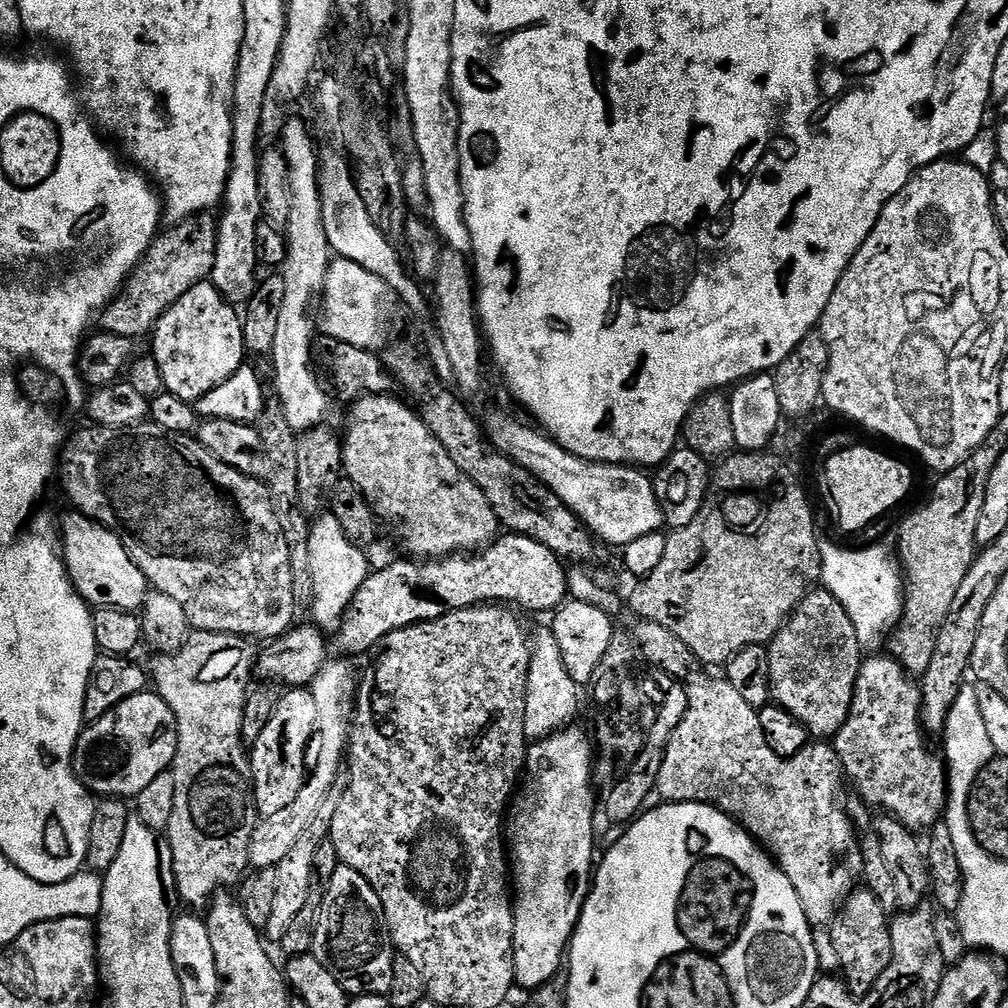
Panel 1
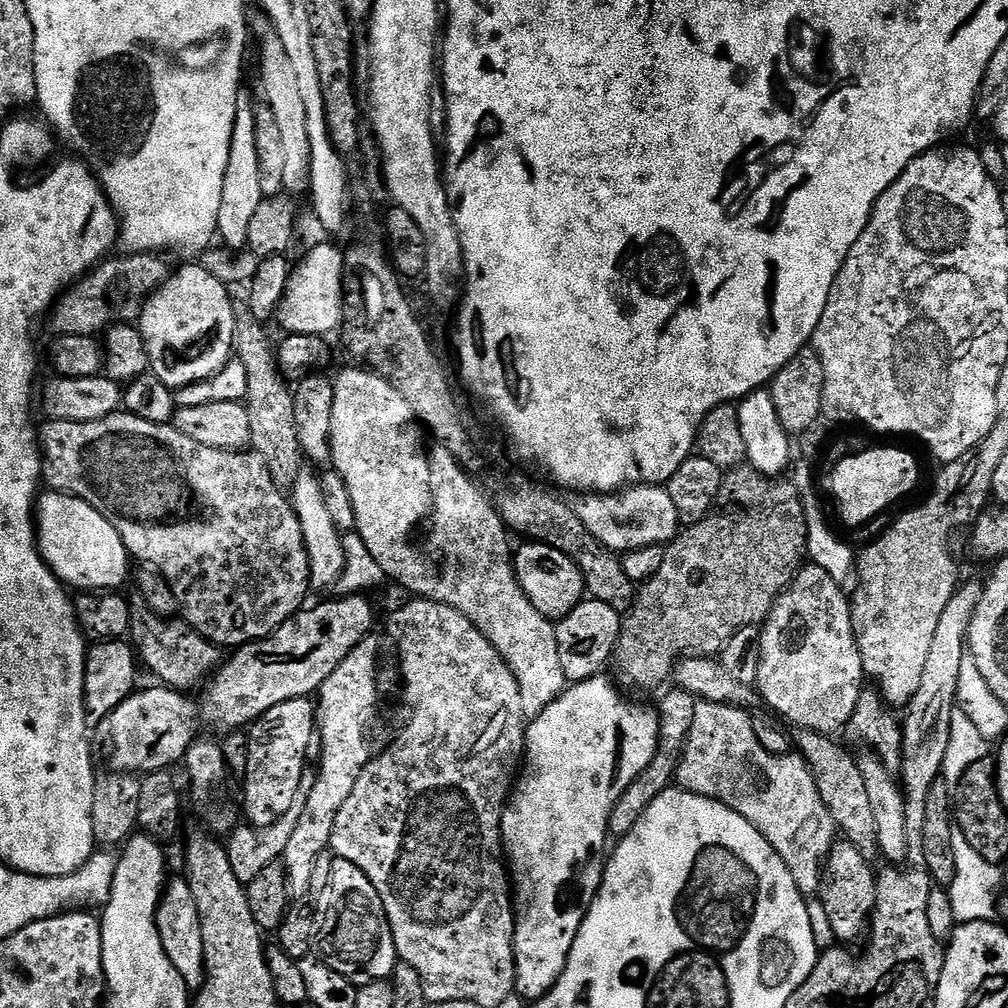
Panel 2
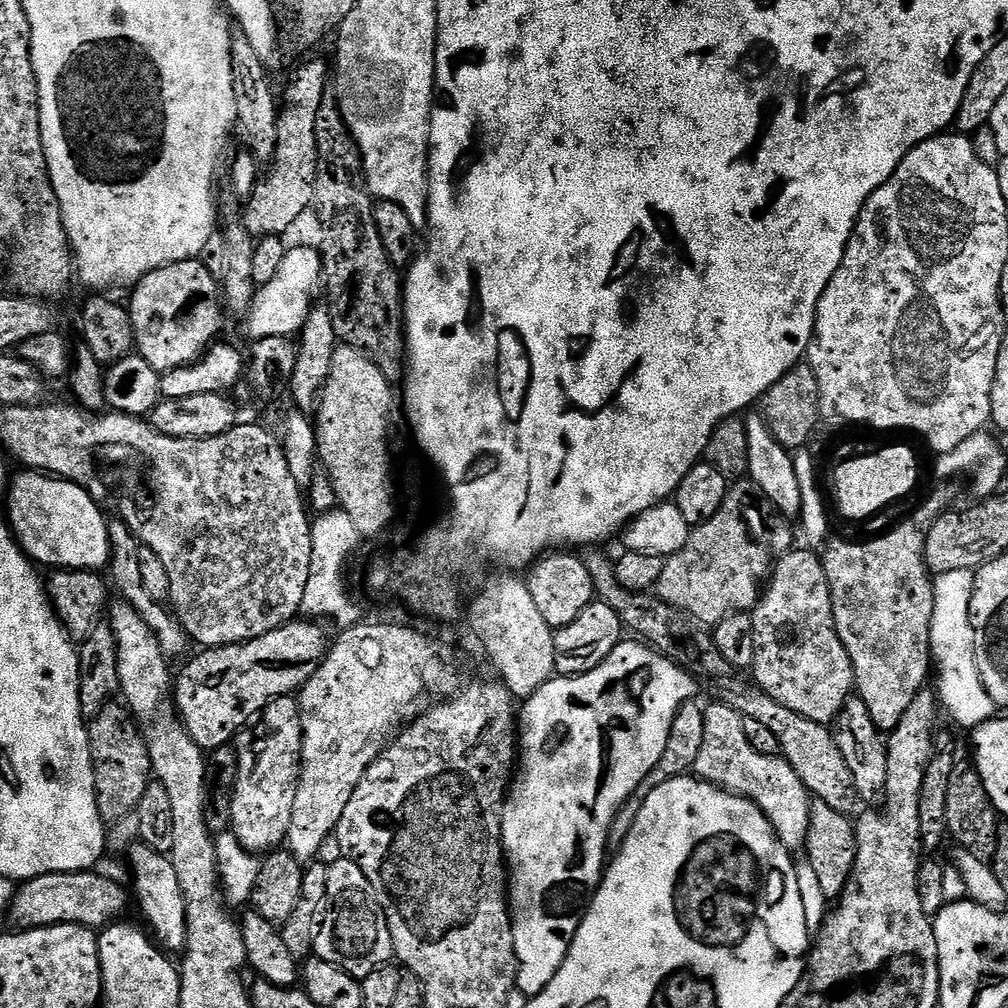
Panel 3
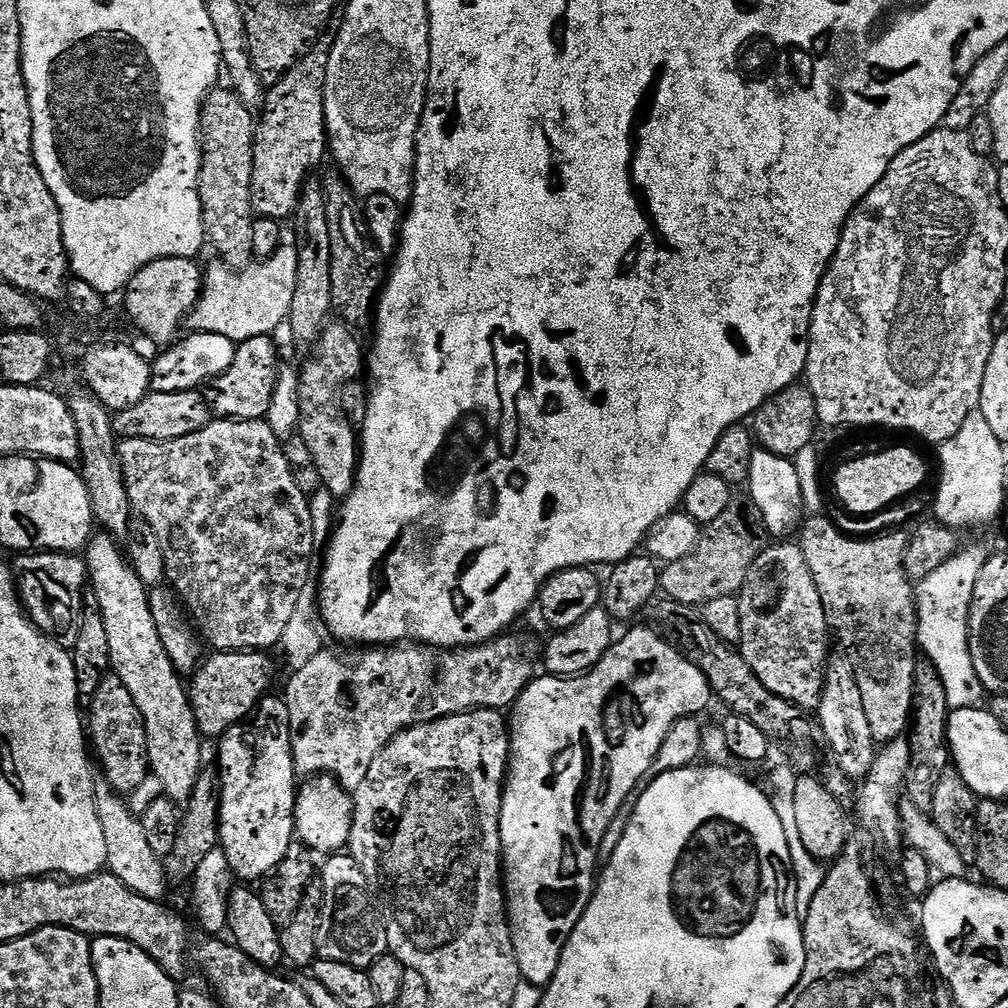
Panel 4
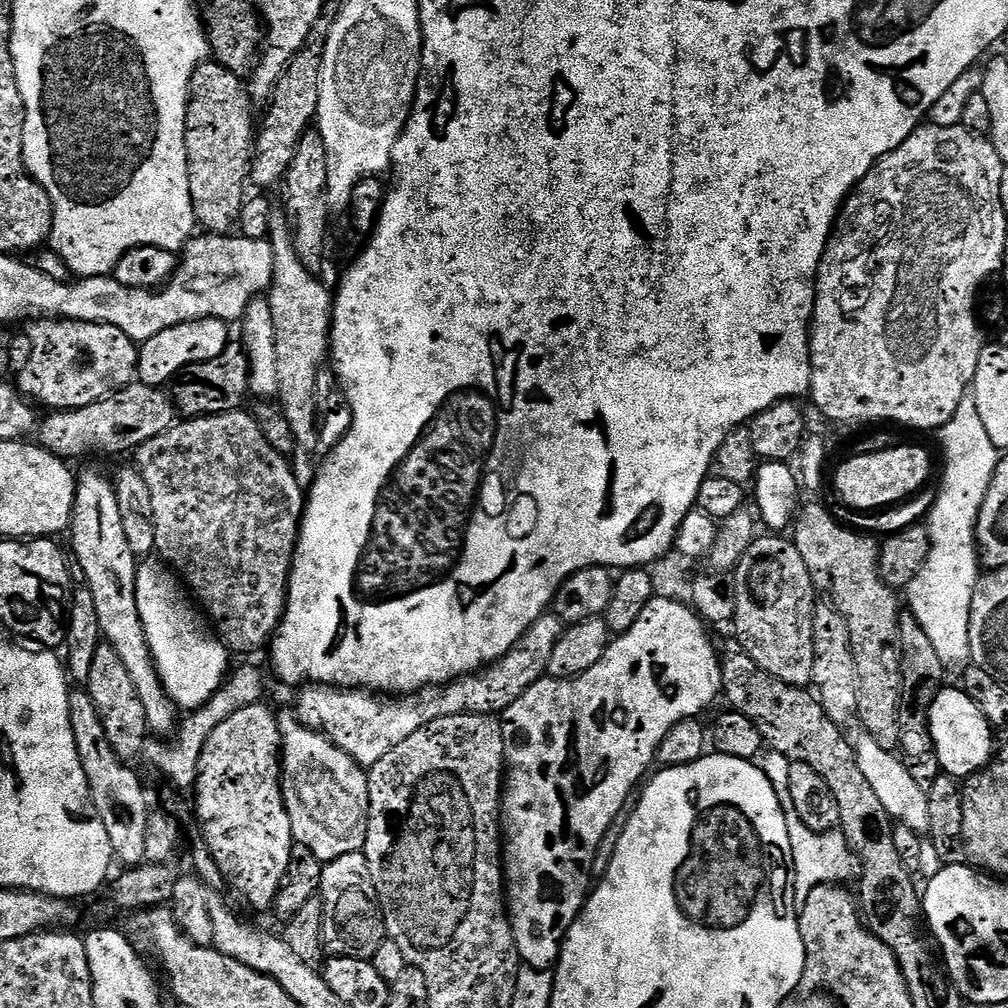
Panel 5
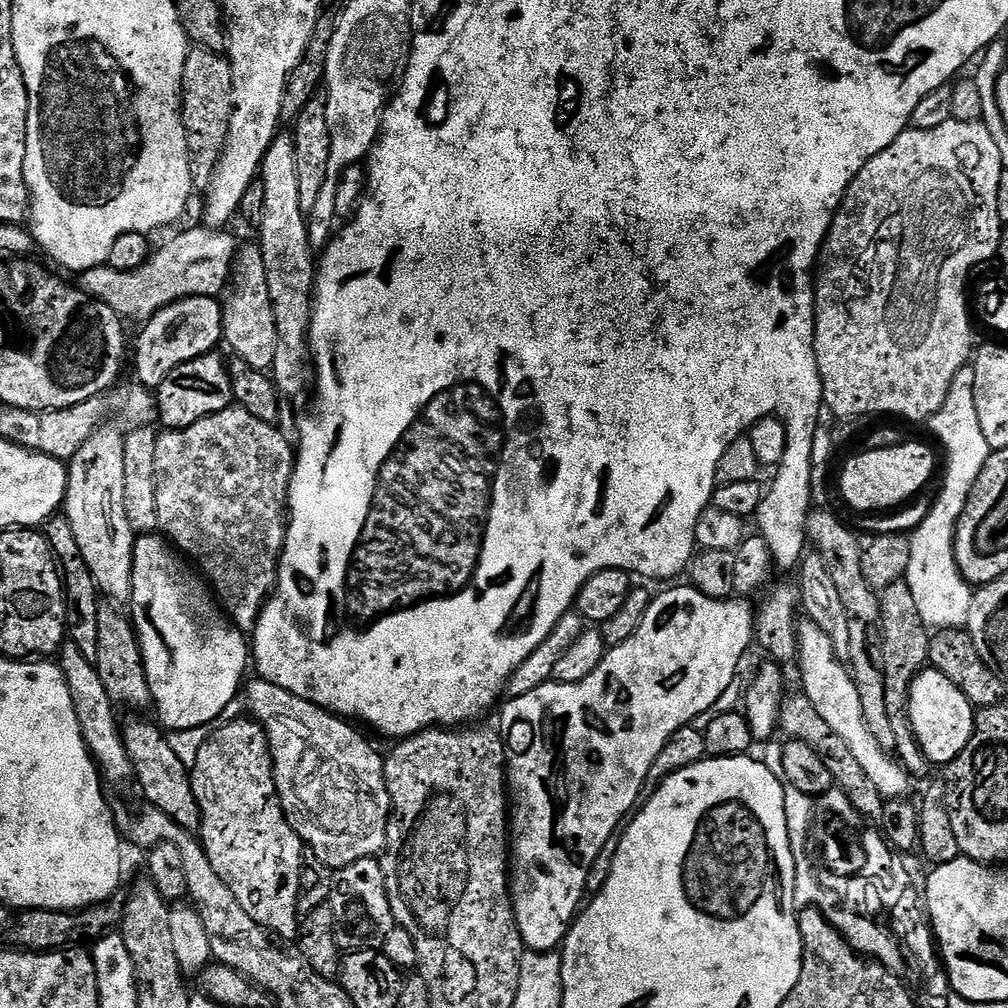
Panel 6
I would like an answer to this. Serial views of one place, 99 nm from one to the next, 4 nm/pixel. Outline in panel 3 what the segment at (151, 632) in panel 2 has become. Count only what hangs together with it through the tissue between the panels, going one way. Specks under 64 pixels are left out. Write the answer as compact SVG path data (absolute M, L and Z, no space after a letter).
M119 518L113 519L108 526L108 537L110 538L110 546L112 547L112 559L110 561L110 573L112 572L111 583L114 585L116 583L116 588L121 592L123 599L127 603L131 604L134 610L138 610L138 614L146 622L146 626L150 626L150 630L158 638L158 646L162 646L165 656L169 658L175 658L175 656L189 655L188 647L190 647L190 641L187 632L185 632L182 625L180 625L179 620L176 619L175 615L161 601L150 598L150 594L146 591L146 586L142 582L142 562L140 561L140 549L142 547L139 540L137 540L136 535L128 529L126 522Z

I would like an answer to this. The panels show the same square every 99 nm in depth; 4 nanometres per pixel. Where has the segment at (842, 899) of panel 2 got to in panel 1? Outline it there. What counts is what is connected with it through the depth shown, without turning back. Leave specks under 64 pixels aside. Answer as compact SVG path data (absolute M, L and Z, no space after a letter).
M857 887L856 891L844 901L844 907L831 921L832 948L836 951L836 960L840 963L842 979L848 986L848 991L859 998L864 996L875 984L878 978L890 966L892 961L892 930L889 913L882 910L878 898L869 892L867 887Z

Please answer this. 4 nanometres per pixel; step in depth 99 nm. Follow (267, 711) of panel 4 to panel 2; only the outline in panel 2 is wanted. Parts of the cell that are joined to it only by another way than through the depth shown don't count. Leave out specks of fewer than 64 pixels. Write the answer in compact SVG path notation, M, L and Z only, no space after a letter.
M308 698L282 702L247 729L248 774L242 780L242 812L251 827L270 826L278 822L290 806L294 806L306 774L304 759L308 756L312 740L314 744L314 717L317 712L317 705Z

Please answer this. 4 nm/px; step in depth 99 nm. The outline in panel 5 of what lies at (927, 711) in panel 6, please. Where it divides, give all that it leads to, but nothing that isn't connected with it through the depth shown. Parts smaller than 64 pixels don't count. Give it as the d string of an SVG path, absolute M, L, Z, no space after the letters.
M941 687L934 698L930 714L930 734L934 738L934 750L938 750L938 762L943 775L967 778L988 767L994 759L994 729L982 710L964 693L963 687Z

